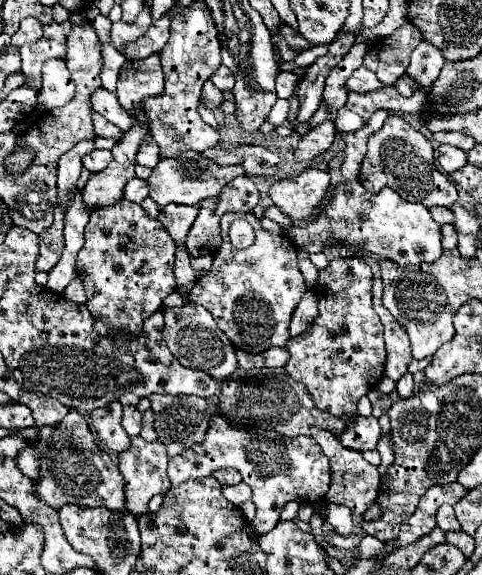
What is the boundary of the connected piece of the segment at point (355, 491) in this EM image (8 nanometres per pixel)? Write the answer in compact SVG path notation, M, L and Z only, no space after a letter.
M311 427L311 437L321 445L323 453L329 457L329 463L331 463L331 487L324 500L327 501L327 504L347 505L353 515L363 515L375 503L375 497L379 491L379 469L369 465L363 459L361 451L347 449L333 433L329 433L325 429Z

